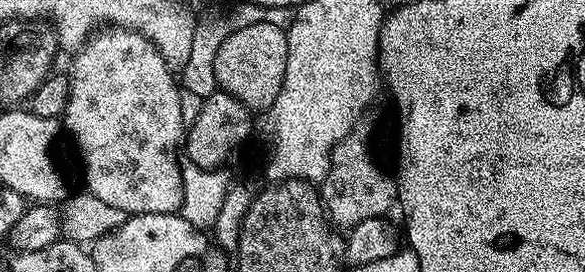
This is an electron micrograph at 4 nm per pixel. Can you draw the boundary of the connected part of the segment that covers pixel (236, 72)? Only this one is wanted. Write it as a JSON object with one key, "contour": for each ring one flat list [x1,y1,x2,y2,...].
{"contour":[[257,22,247,24,232,30,225,39,221,41,221,46,215,55,214,74,218,87,225,93,235,96,246,106,250,112,268,111,269,107,275,104,275,96,283,88,283,76,287,72,287,33,272,24]]}

